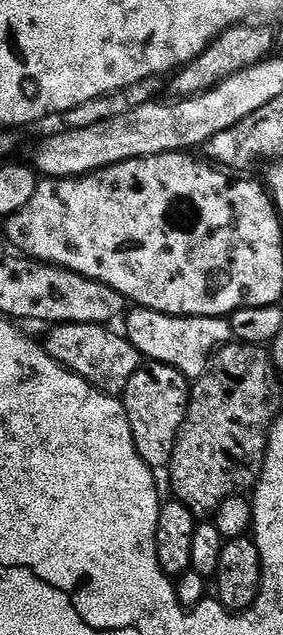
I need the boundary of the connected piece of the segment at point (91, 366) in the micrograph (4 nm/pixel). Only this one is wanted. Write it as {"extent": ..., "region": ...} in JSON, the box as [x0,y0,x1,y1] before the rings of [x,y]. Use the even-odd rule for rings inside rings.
{"extent":[44,324,143,399],"region":[[[99,324],[52,327],[44,343],[57,348],[57,359],[62,361],[66,370],[82,377],[98,392],[113,399],[122,397],[128,381],[140,371],[143,362],[141,353],[133,348],[124,335],[119,336]]]}

